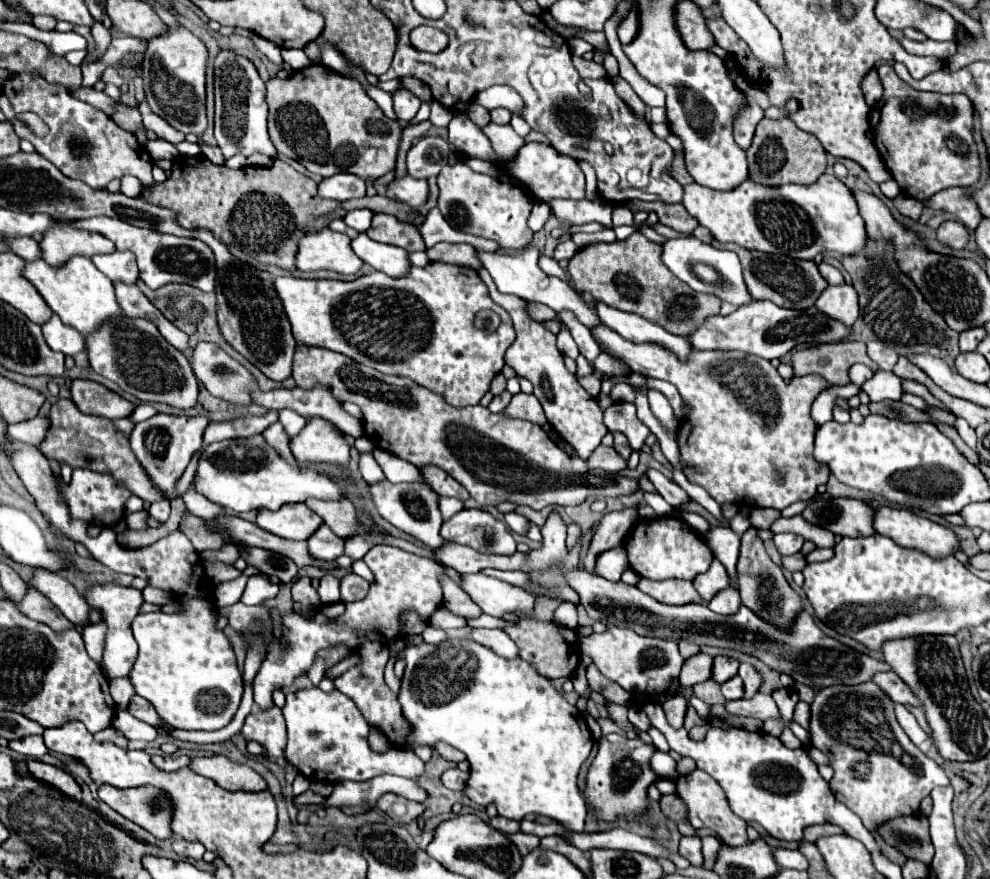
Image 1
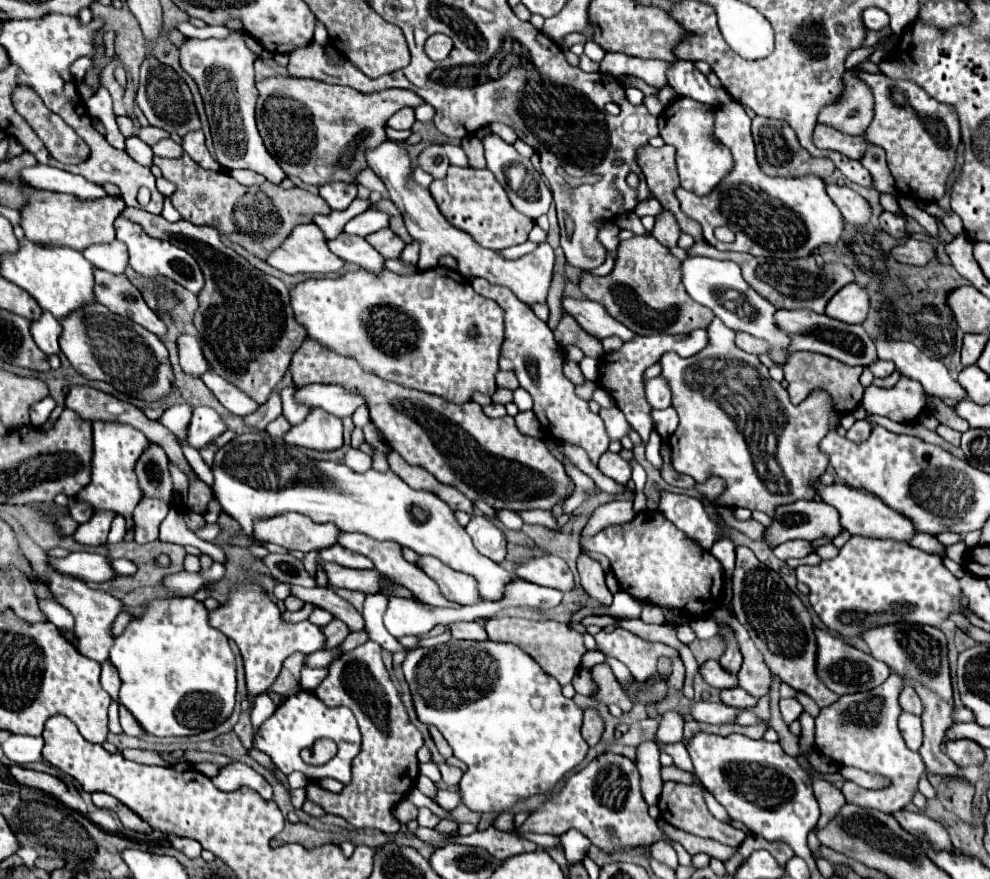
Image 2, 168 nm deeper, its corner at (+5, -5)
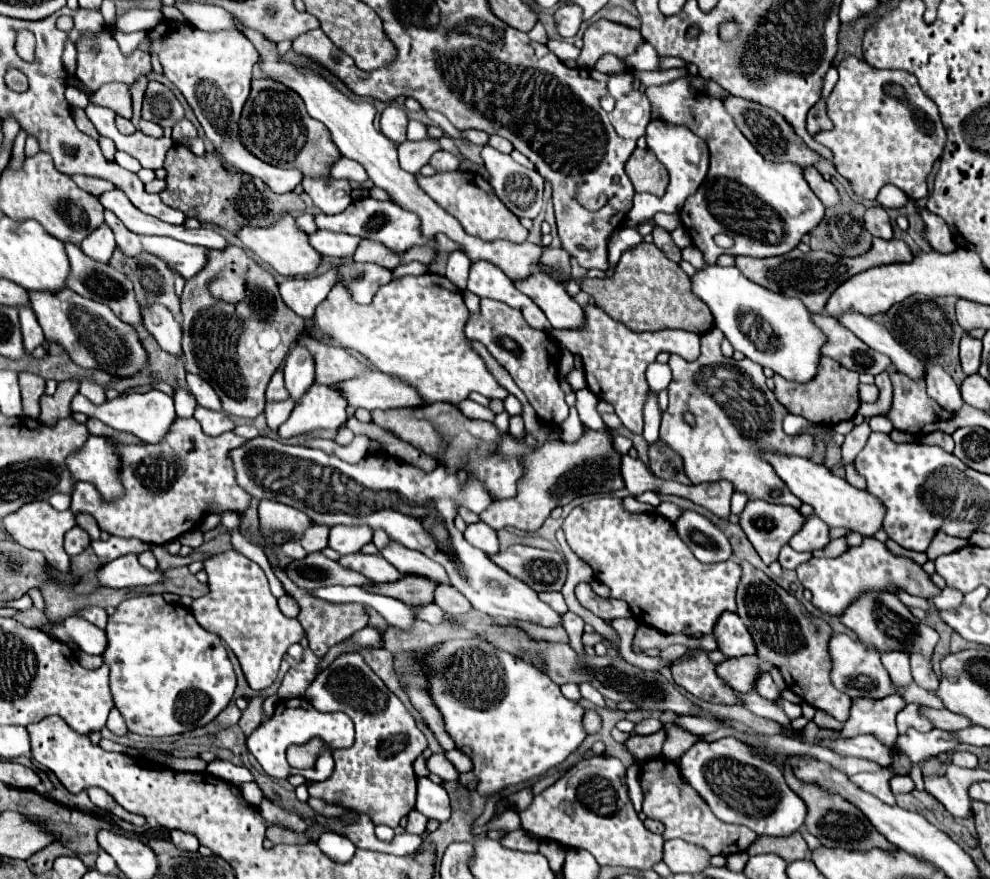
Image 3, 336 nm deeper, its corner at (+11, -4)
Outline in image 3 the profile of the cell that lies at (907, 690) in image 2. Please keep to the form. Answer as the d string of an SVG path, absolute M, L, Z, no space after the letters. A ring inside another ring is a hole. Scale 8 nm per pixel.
M924 707L922 713L938 727L944 731L958 731L958 729L966 729L972 727L972 721L968 721L968 717L960 715L960 713L952 713L946 709L928 709Z

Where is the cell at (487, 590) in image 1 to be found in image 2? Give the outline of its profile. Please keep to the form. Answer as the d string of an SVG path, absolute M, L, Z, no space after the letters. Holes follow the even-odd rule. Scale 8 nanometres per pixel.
M422 556L420 568L440 586L442 594L456 602L456 604L474 604L482 598L478 598L478 582L470 578L470 574L462 574L456 570L450 570L450 566L442 564L434 556Z

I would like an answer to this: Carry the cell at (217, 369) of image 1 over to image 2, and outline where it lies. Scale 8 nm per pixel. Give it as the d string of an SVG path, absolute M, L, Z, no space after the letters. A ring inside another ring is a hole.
M180 336L178 352L180 352L180 366L186 374L200 378L204 372L210 370L210 362L206 362L206 356L202 354L202 346L196 338Z

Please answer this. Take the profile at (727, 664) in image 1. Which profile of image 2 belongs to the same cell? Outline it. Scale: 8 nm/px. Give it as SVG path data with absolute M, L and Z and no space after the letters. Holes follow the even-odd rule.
M726 630L724 640L726 640L728 648L726 648L726 652L722 654L722 658L720 658L720 664L724 666L726 672L738 674L738 670L740 670L740 666L742 666L742 654L740 654L740 650L738 650L738 646L736 646L736 642L732 640L732 634L730 634L728 630Z

